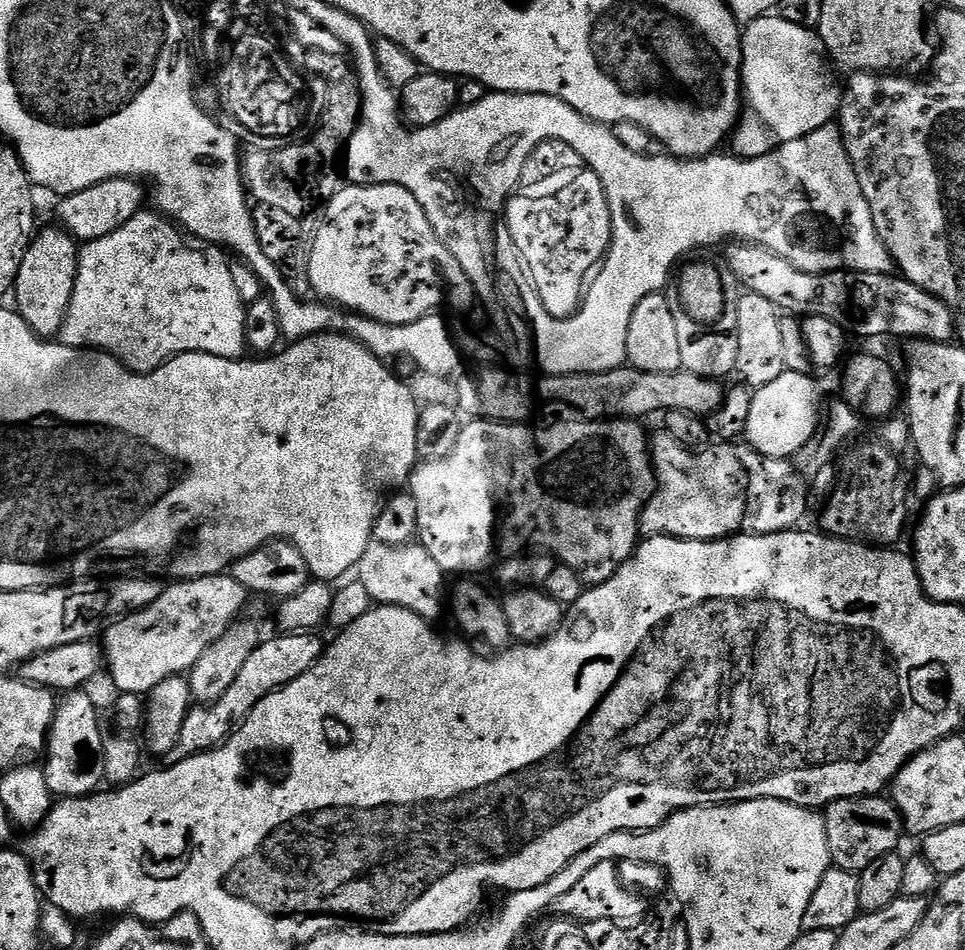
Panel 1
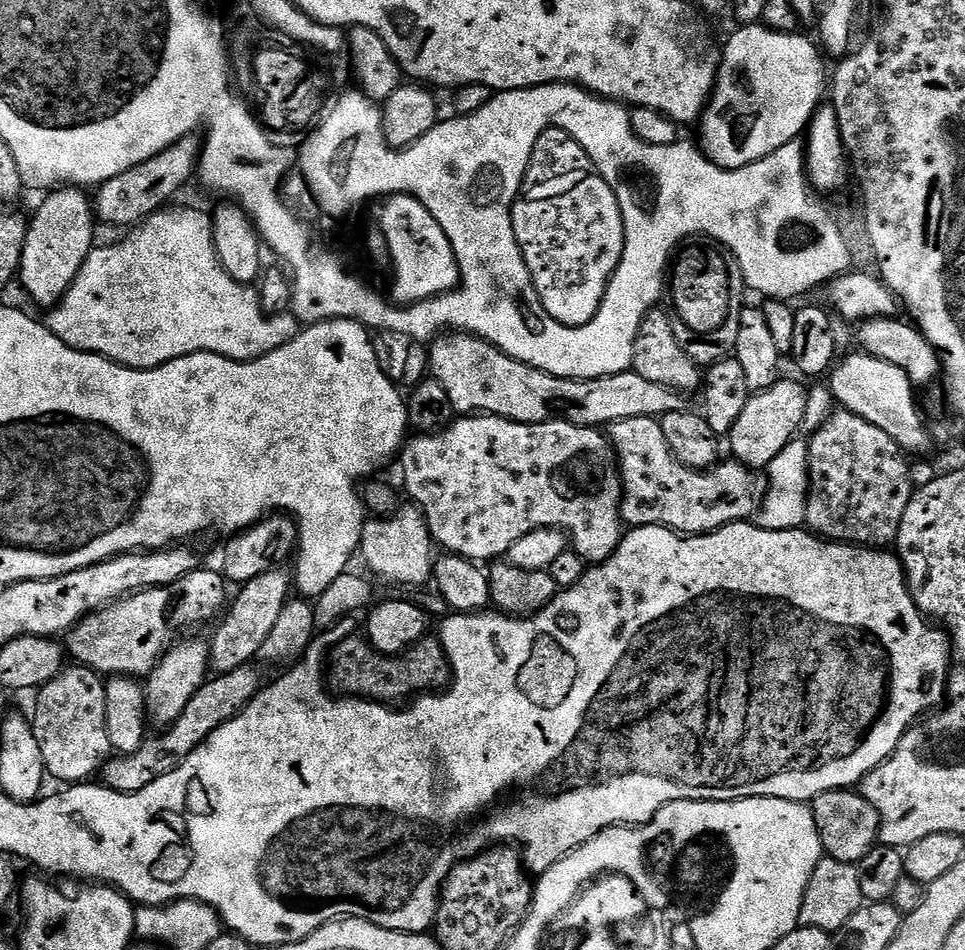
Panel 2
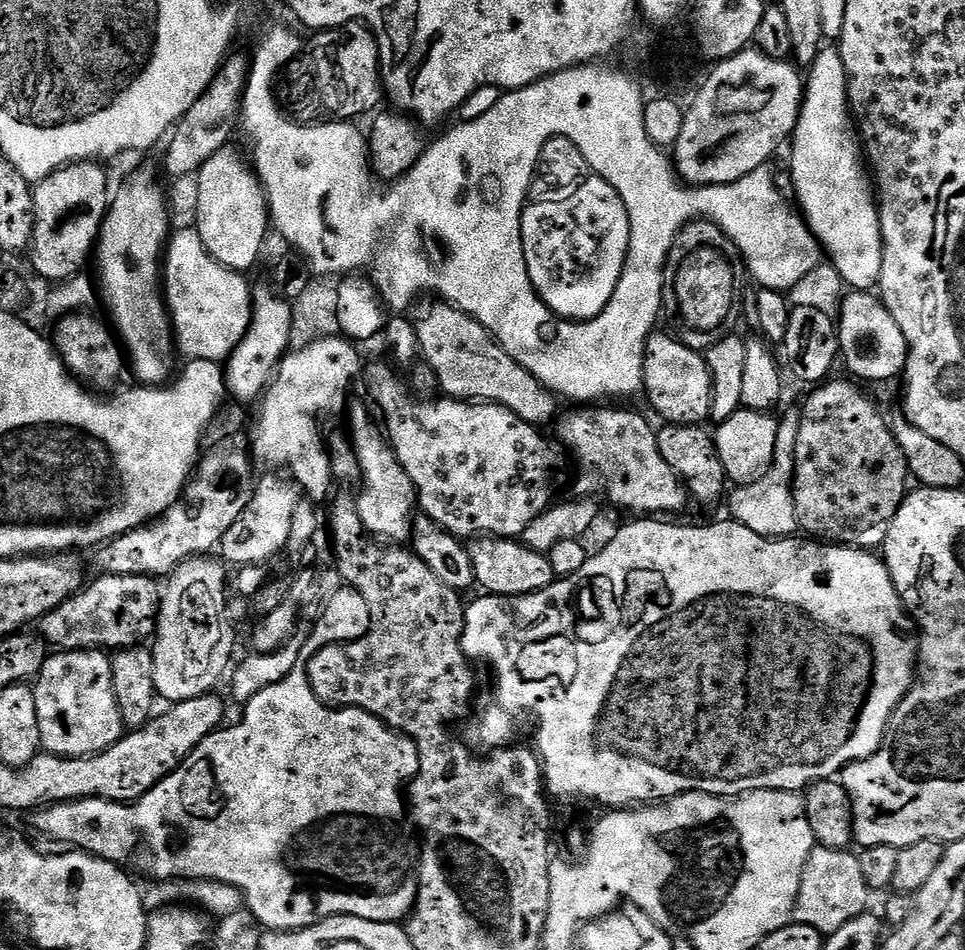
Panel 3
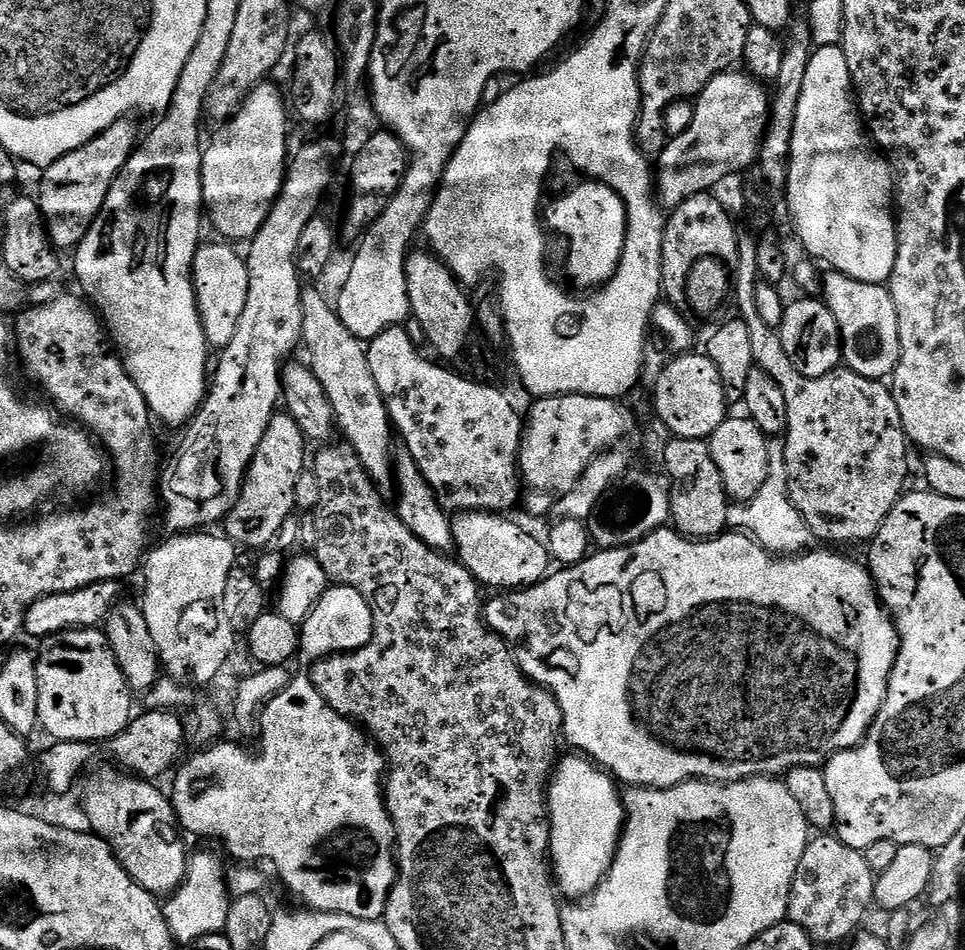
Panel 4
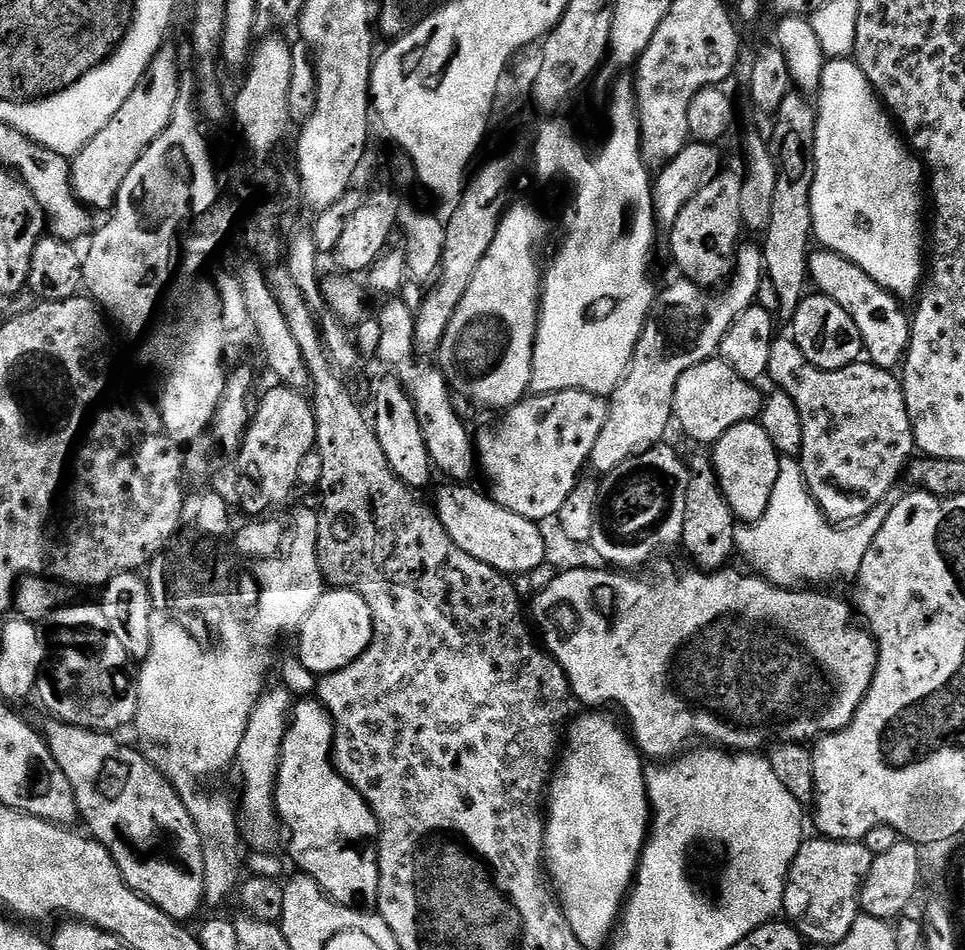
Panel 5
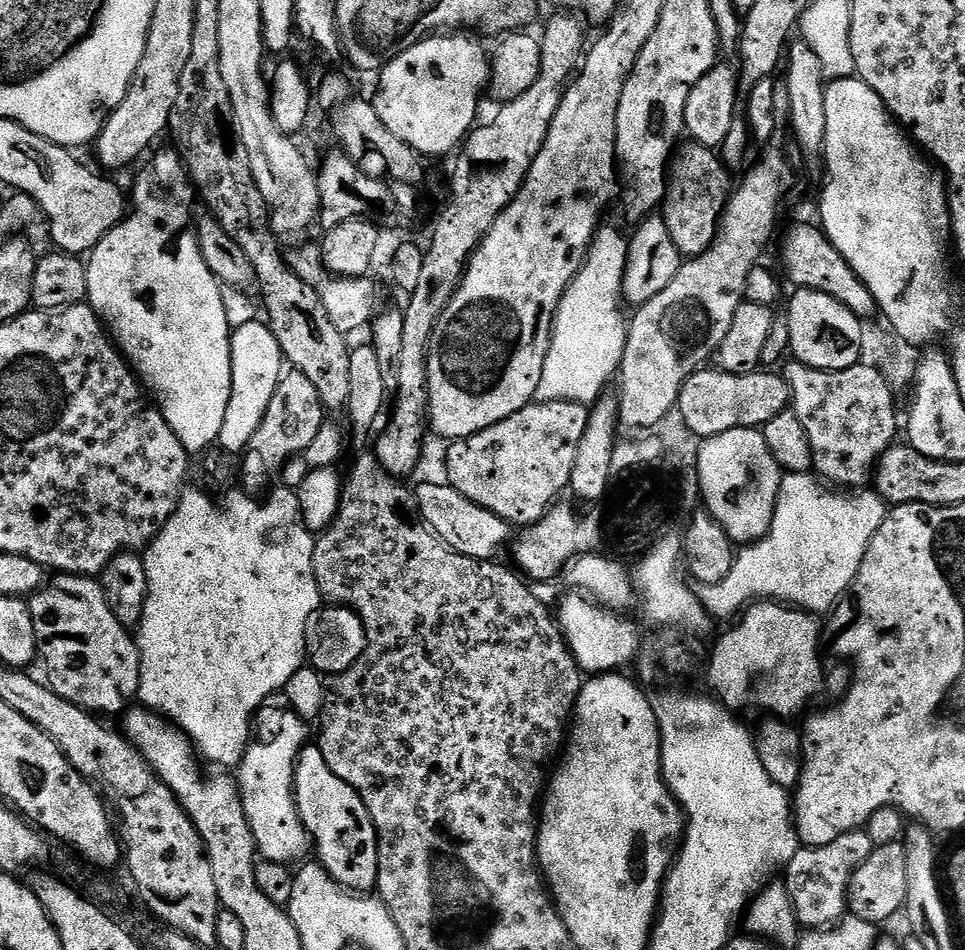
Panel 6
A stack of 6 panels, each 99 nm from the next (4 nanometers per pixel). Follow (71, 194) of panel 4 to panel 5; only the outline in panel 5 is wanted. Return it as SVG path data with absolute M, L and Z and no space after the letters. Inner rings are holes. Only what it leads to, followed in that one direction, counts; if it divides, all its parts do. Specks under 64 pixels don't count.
M170 46L160 48L153 57L148 69L142 74L138 86L130 90L130 98L118 106L118 114L90 138L82 146L82 150L71 157L72 189L80 202L89 209L111 209L116 202L116 195L130 170L134 170L134 162L142 158L142 154L162 134L162 130L170 124L170 114L174 112L174 102L180 93L180 60Z

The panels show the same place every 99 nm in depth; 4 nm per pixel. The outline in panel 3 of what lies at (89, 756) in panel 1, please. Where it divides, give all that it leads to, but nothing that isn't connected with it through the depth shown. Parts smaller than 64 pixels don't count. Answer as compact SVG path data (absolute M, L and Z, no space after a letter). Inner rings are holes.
M90 648L53 651L34 681L34 691L43 751L55 756L93 756L118 742L126 731L114 692L112 656L107 651Z

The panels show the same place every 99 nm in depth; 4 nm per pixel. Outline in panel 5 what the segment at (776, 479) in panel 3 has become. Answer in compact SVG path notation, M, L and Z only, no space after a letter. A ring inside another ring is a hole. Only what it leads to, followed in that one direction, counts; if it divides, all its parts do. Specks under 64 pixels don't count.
M781 459L778 482L774 482L774 494L770 494L770 506L766 506L766 514L762 514L760 520L737 527L736 552L744 555L755 575L777 588L796 590L801 586L828 586L831 580L851 581L859 574L870 542L874 542L878 530L882 530L882 522L886 522L900 497L899 491L888 492L870 514L847 526L837 526L824 517L809 494L799 459Z

